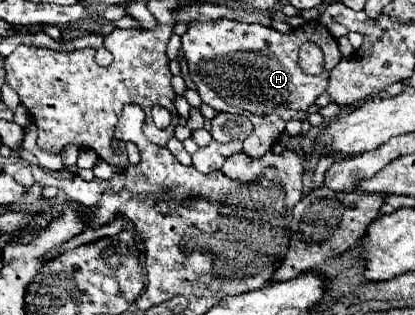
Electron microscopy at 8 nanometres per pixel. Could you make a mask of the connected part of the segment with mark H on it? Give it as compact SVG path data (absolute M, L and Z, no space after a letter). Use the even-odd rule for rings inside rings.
M217 19L207 23L191 21L187 25L187 31L181 35L181 43L183 43L183 55L189 63L189 75L197 85L197 93L201 95L201 101L213 107L215 111L245 115L253 123L253 133L243 143L243 151L251 157L265 155L273 147L273 143L277 143L289 119L299 119L299 121L307 119L307 109L327 89L329 73L341 61L341 51L337 47L335 37L319 21L307 21L301 25L301 29L295 29L291 33L279 33L273 27L249 25L231 19ZM305 41L315 41L325 53L325 71L321 75L307 75L297 65L297 51Z

